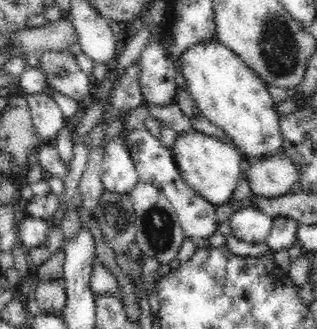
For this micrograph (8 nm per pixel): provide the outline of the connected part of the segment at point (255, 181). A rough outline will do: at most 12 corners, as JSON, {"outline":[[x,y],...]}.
{"outline":[[284,148],[249,160],[252,193],[286,195],[300,169]]}

